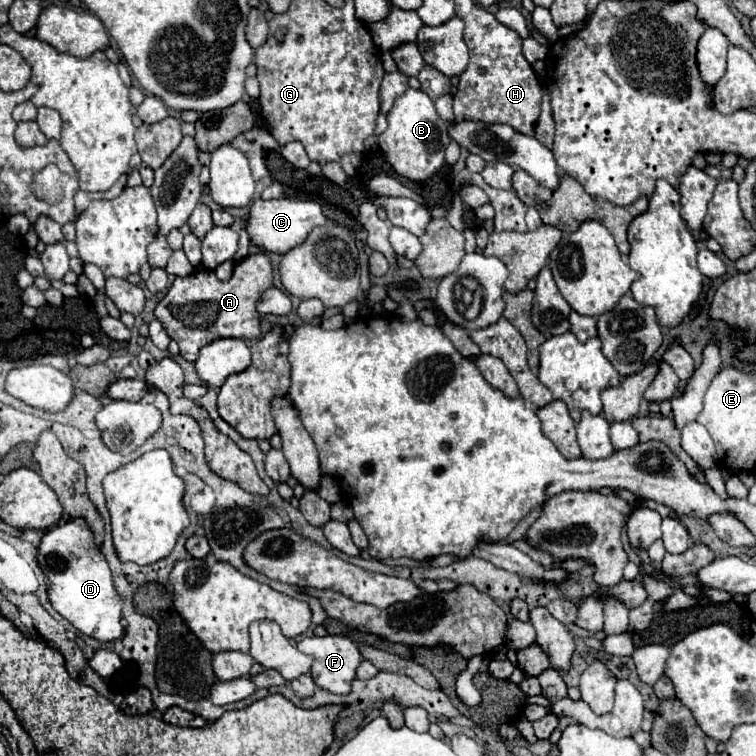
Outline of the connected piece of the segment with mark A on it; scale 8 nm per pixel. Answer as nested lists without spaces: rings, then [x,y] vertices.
[[[254,253],[236,263],[228,281],[220,281],[210,269],[194,271],[188,277],[176,277],[168,293],[158,303],[154,315],[164,323],[170,339],[180,345],[180,355],[186,361],[196,361],[202,345],[208,345],[220,337],[258,339],[260,313],[256,311],[256,303],[260,295],[270,287],[272,261],[266,253]]]

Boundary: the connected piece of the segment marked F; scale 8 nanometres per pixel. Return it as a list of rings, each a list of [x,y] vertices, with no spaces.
[[[310,637],[302,639],[298,649],[314,659],[312,677],[318,687],[338,695],[350,693],[362,655],[348,637]]]

